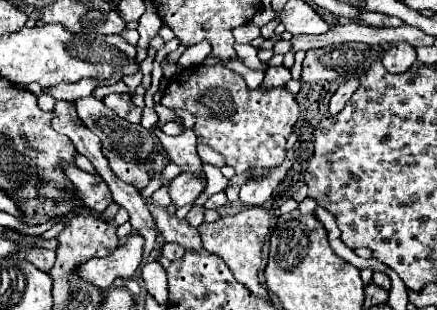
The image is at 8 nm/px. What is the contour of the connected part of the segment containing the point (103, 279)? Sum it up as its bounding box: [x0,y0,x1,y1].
[77,234,145,290]

